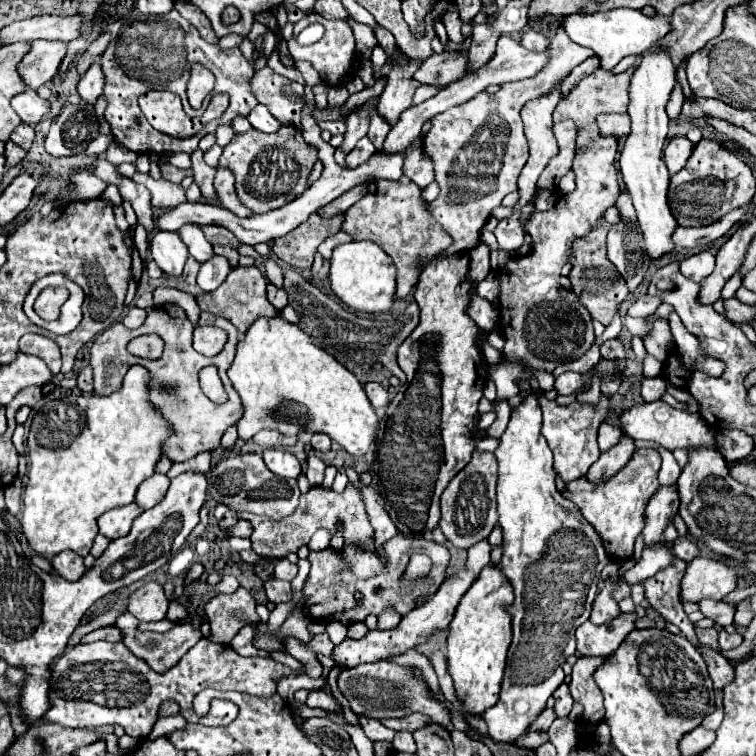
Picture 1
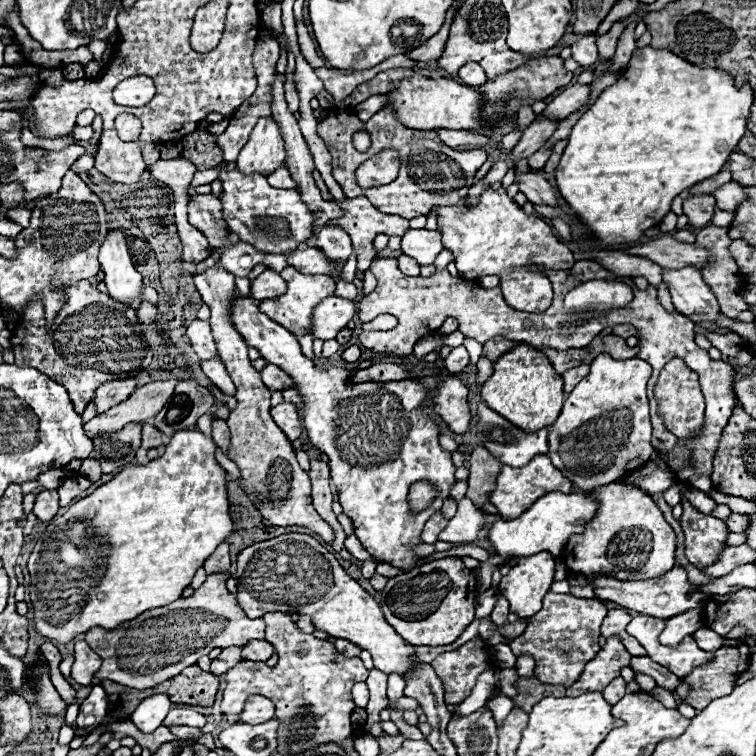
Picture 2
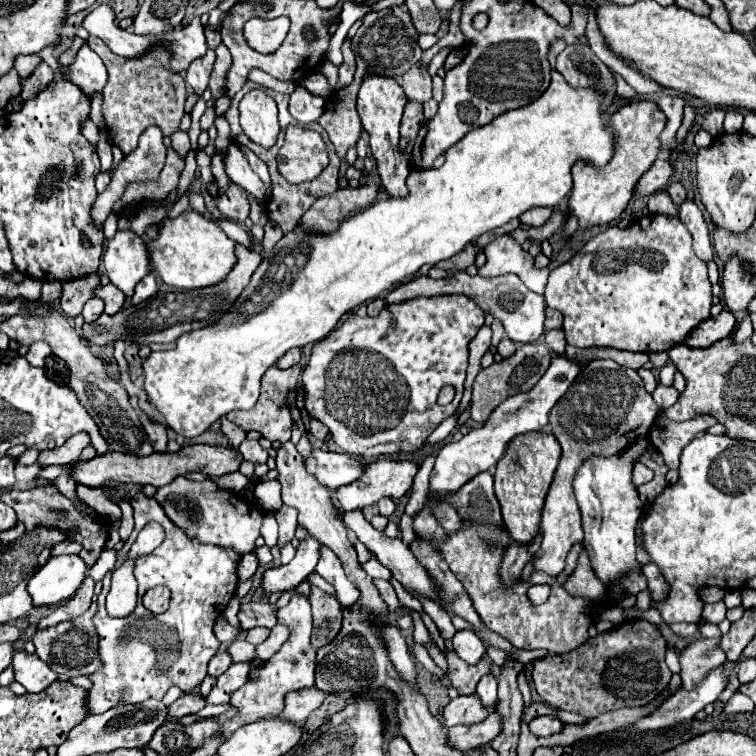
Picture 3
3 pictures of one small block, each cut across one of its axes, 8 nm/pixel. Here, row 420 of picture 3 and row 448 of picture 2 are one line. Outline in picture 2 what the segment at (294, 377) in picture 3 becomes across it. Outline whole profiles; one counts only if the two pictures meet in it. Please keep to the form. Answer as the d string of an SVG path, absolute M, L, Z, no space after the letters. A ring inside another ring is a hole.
M218 262L216 266L206 268L200 274L194 272L192 278L194 278L194 284L196 284L204 304L208 304L212 310L212 316L208 322L212 324L212 334L216 338L218 356L224 362L230 378L236 384L238 406L236 406L236 410L230 412L230 418L228 418L228 426L232 432L230 458L242 470L244 486L250 490L256 490L260 494L260 498L264 500L260 506L260 512L274 526L306 526L312 532L316 532L318 536L322 536L326 542L332 542L334 532L332 532L330 524L326 524L312 506L310 478L298 466L292 442L286 438L286 434L282 434L282 430L276 426L276 422L270 416L270 390L264 386L260 372L254 370L254 366L250 364L248 354L246 354L246 342L234 330L234 326L230 322L228 310L230 310L232 294L236 292L234 276L230 272L226 272L222 268L222 264Z

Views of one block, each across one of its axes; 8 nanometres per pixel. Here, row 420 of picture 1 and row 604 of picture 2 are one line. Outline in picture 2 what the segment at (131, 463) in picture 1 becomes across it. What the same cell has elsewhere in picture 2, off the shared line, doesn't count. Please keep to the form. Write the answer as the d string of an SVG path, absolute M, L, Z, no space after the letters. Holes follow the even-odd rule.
M180 430L172 436L164 456L152 460L148 466L130 466L118 472L110 482L74 502L66 514L50 522L28 558L34 630L40 636L68 644L94 626L114 630L122 622L182 596L194 572L232 532L226 474L216 462L214 452L216 444L200 430Z

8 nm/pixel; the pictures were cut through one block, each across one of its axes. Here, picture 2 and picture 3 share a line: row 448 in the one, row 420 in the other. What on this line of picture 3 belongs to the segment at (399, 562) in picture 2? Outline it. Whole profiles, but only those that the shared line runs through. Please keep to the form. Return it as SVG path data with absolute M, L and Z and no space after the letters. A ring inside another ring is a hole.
M464 294L390 304L376 318L348 316L330 336L314 344L310 362L302 372L308 414L328 426L334 442L344 452L358 458L420 450L436 426L458 410L468 368L468 344L482 324L482 308ZM444 384L454 386L456 396L448 406L438 406L436 396Z

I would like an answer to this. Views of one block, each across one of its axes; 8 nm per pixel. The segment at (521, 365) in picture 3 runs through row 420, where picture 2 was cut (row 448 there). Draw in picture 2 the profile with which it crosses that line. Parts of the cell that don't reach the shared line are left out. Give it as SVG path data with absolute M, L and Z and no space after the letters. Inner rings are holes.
M484 446L474 448L474 452L470 454L470 478L468 478L468 494L466 496L482 512L498 514L496 508L488 502L488 494L494 488L500 468L502 468L502 464Z

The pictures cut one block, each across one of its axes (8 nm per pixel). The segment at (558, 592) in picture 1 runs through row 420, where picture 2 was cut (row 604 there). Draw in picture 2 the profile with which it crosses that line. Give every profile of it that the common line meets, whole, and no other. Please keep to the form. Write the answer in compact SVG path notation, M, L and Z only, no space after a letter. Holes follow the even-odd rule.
M540 552L534 556L520 556L508 558L502 566L502 580L500 580L500 594L510 602L510 612L520 618L530 618L542 608L542 598L548 594L554 582L554 558L550 552Z

